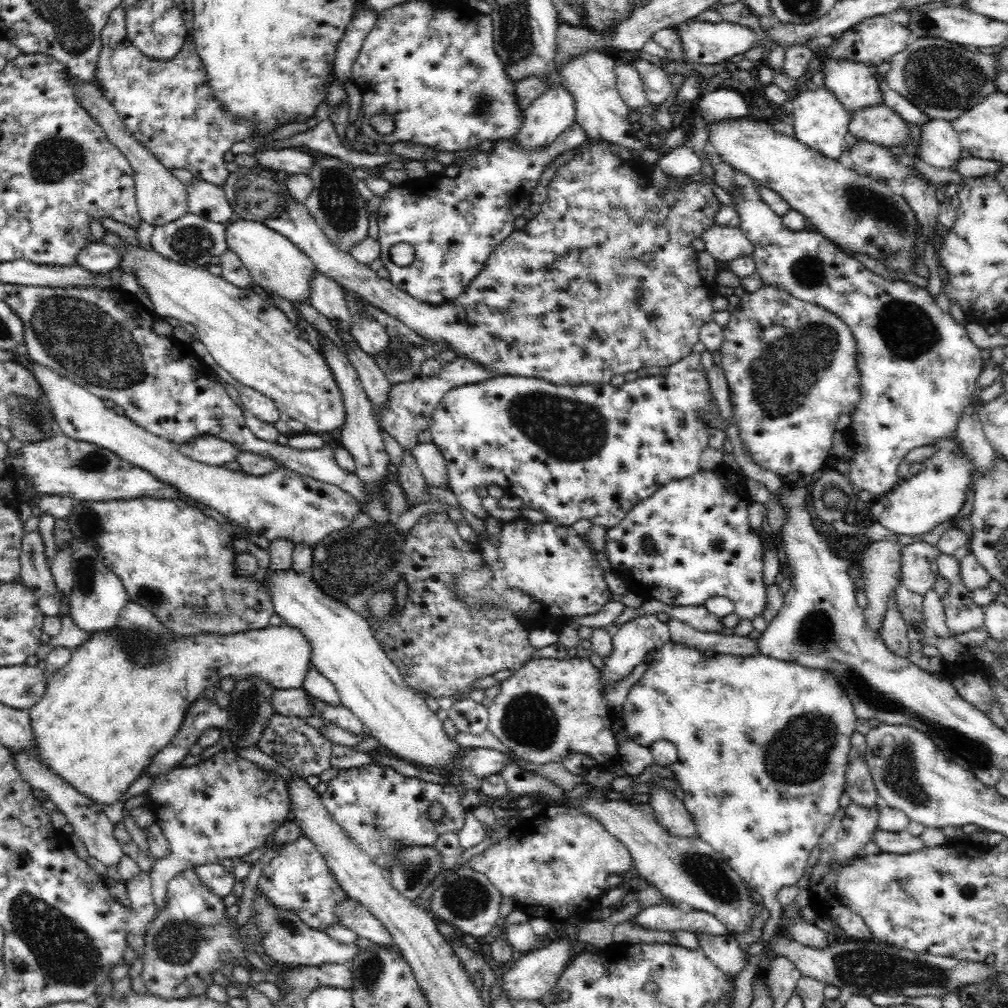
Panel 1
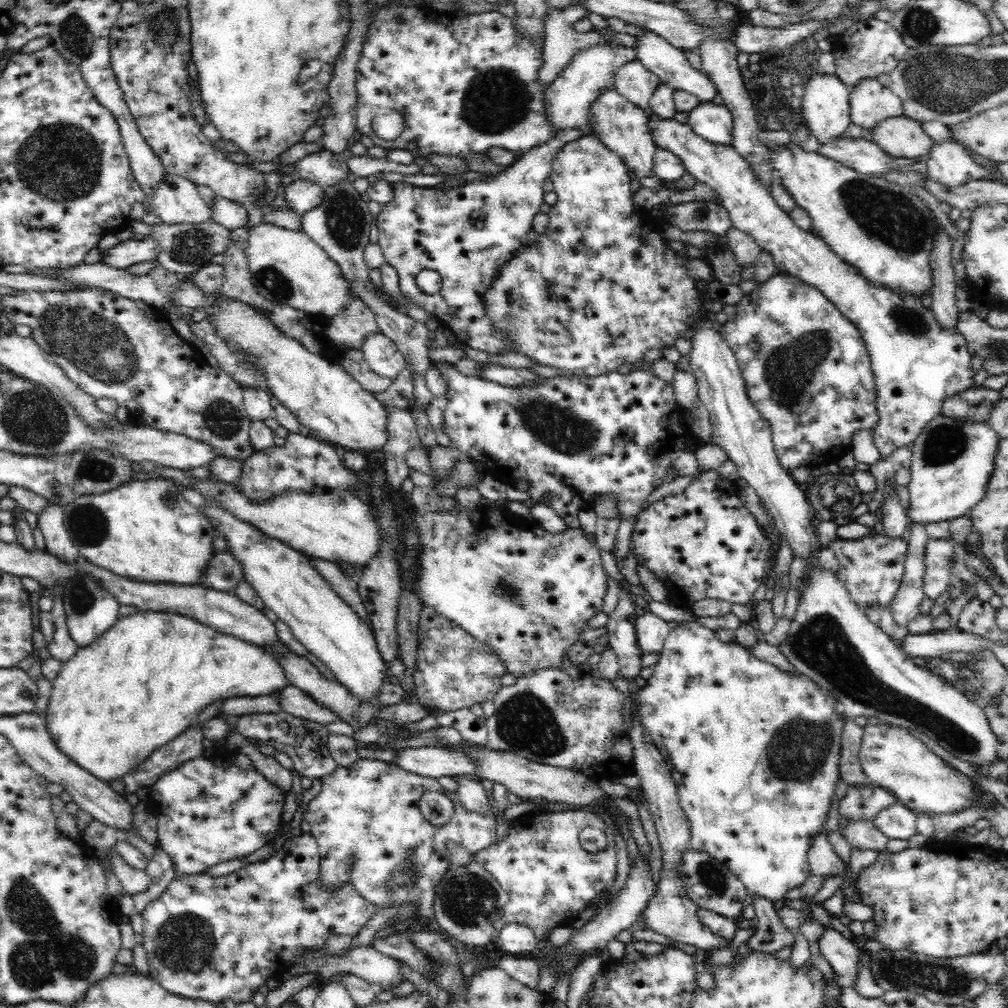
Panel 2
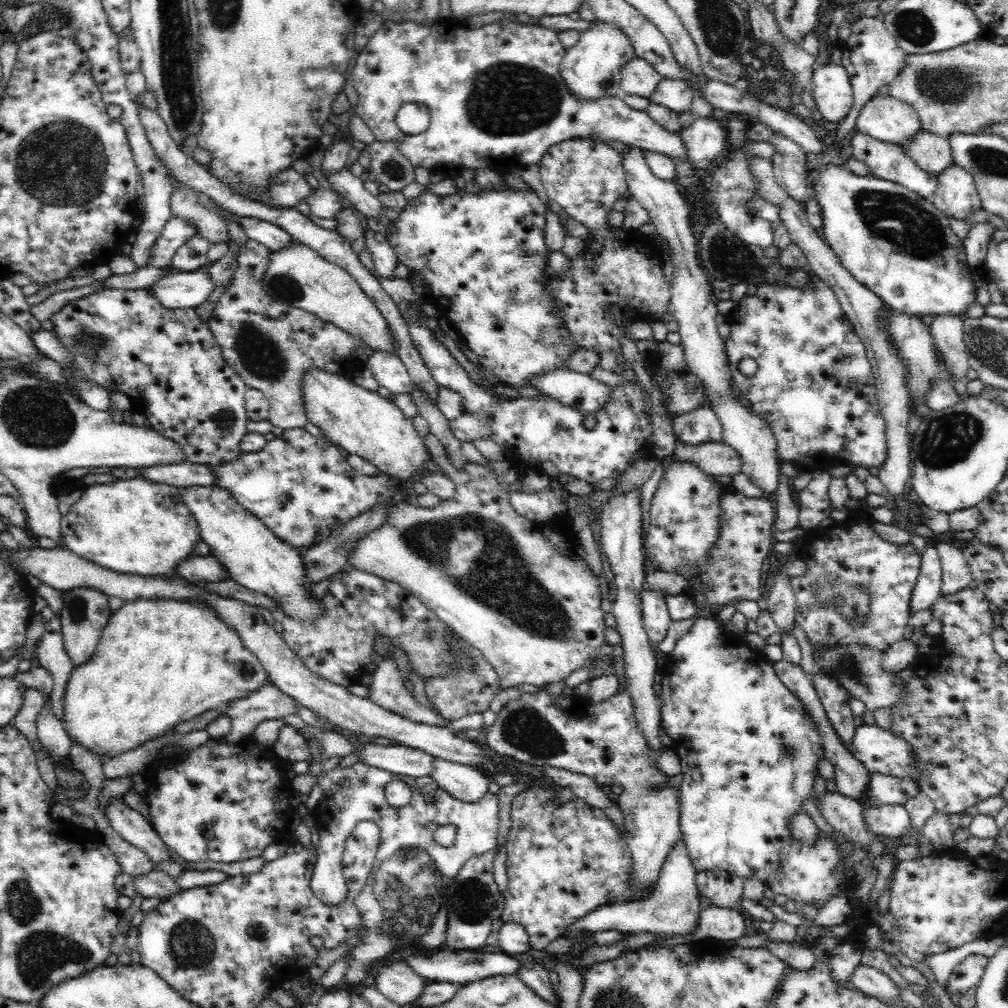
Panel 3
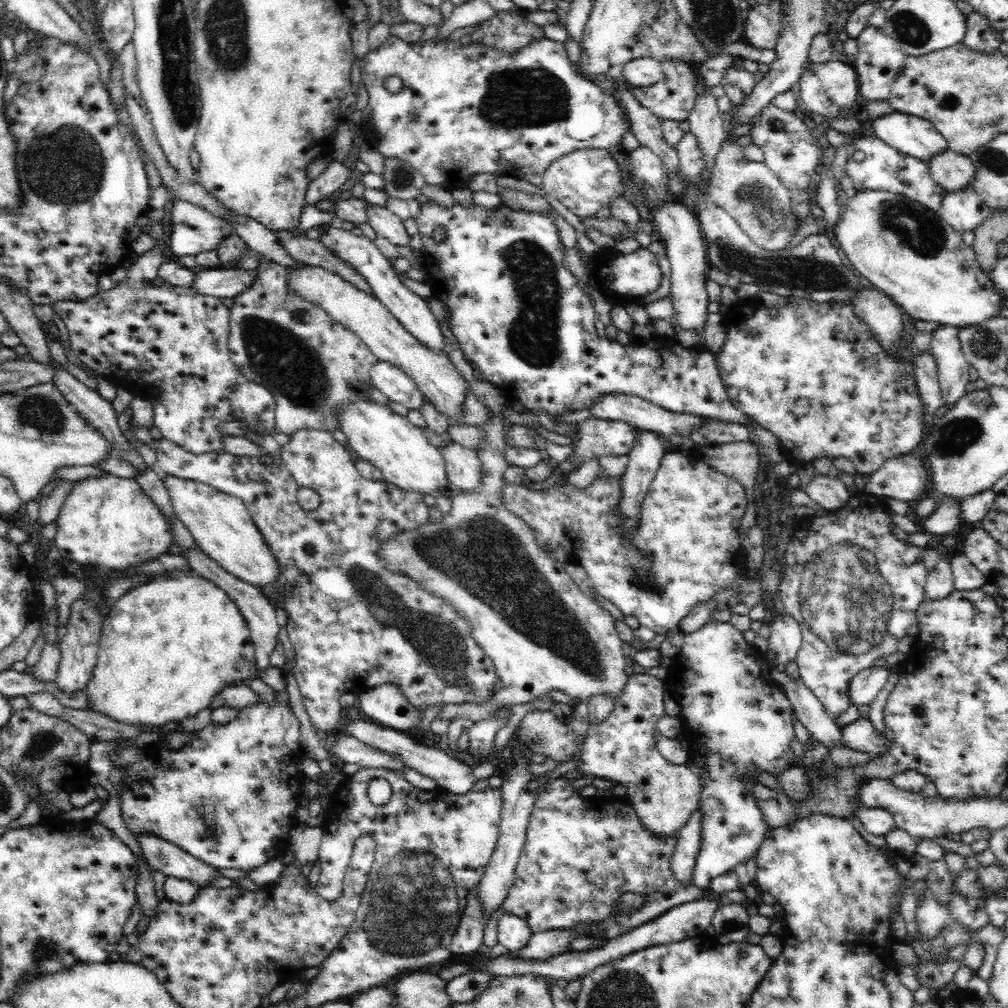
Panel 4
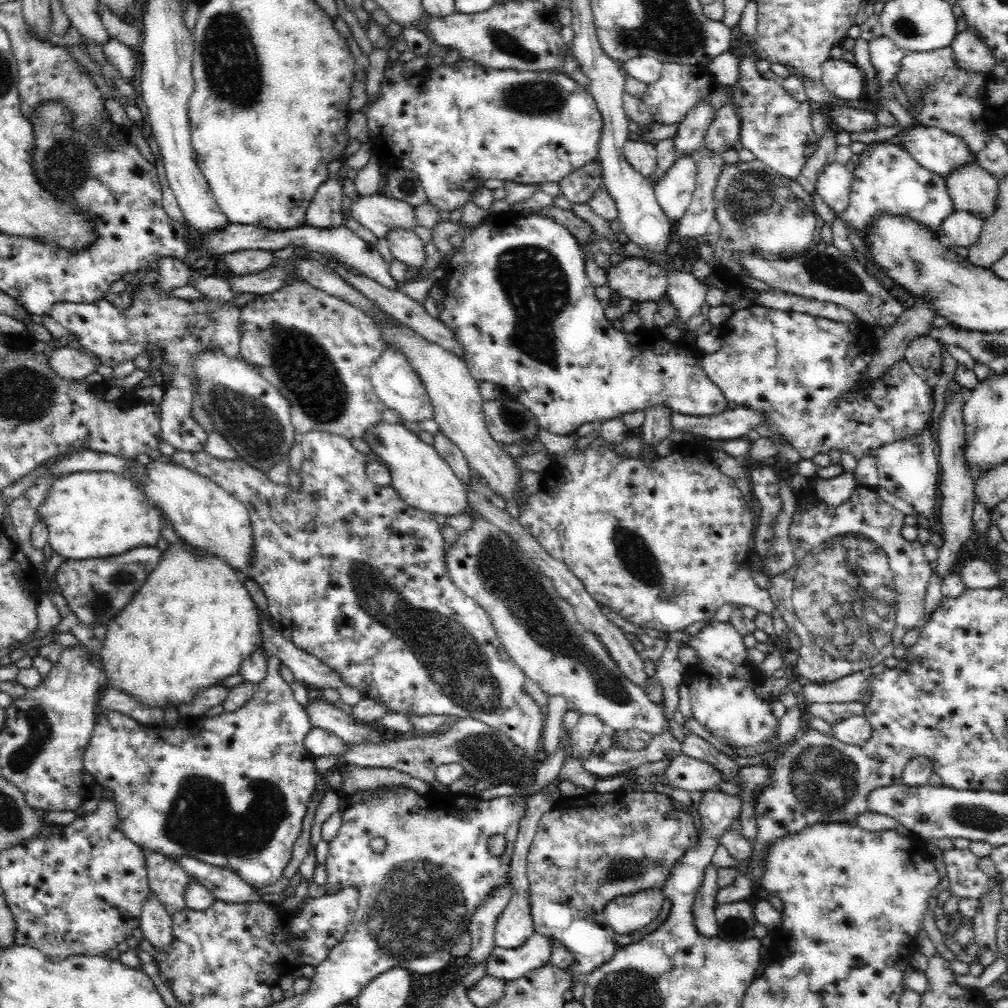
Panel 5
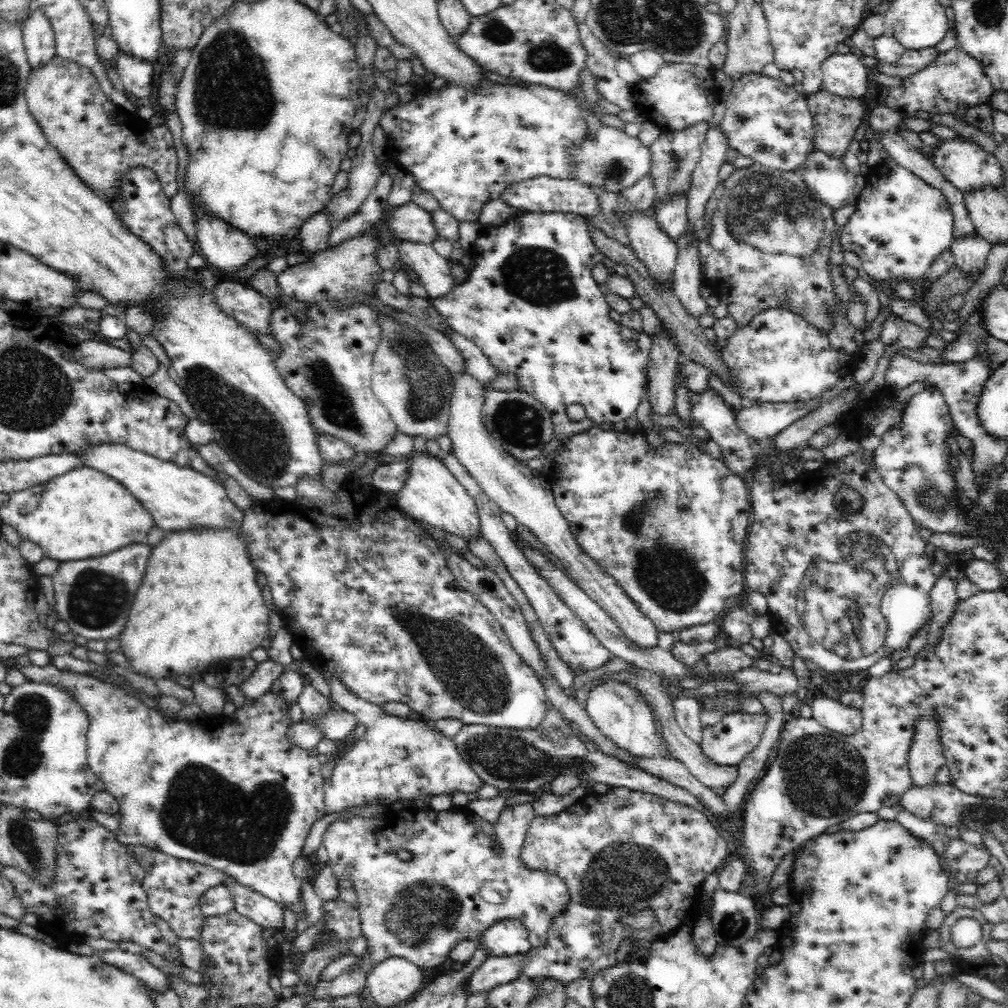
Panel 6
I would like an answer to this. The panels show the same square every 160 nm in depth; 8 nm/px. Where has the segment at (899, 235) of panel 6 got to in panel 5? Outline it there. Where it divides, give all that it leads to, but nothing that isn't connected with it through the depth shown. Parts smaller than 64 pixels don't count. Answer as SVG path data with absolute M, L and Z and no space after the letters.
M893 141L884 143L872 143L865 147L865 150L858 154L858 162L854 164L854 170L850 172L850 194L848 194L848 204L837 215L847 228L854 228L858 234L864 232L864 226L876 218L876 214L887 212L888 214L903 214L908 218L913 218L922 226L927 226L930 230L940 231L942 220L952 212L953 204L948 191L944 177L920 166L911 156L910 153L903 150Z

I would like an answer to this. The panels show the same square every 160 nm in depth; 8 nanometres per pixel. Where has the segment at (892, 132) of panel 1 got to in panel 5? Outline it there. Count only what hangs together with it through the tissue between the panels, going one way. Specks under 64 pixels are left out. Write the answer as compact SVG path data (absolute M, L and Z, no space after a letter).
M976 159L954 168L948 176L944 176L944 183L953 208L979 214L984 219L994 210L998 180L984 170Z

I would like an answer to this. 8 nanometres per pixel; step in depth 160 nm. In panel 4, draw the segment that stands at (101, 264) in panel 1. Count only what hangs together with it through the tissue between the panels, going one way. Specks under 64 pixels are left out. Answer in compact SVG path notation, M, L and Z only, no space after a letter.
M174 199L170 214L170 235L166 251L178 258L186 254L195 256L214 250L222 238L234 232L234 227L202 207Z

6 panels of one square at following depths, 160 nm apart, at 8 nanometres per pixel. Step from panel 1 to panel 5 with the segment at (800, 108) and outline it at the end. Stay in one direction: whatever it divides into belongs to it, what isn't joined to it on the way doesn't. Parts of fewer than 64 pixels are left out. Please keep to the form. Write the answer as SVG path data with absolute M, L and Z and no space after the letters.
M829 59L821 67L821 81L828 94L846 102L860 100L865 74L856 65L844 60Z

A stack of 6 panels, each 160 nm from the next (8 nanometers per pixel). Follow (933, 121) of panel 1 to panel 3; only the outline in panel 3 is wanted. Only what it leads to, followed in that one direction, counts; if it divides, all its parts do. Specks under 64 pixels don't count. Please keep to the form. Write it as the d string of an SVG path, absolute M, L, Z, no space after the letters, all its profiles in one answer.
M952 162L948 168L936 174L936 178L938 182L932 203L945 215L962 220L981 208L974 177L968 170Z

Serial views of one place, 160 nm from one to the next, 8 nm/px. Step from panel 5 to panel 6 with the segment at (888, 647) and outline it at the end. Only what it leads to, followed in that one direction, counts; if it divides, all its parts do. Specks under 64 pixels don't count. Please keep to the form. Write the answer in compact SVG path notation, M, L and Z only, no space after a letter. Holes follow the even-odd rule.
M860 455L846 456L842 459L826 460L822 469L814 474L801 471L799 482L792 481L786 485L775 484L770 478L770 471L764 463L758 464L752 472L752 484L750 484L750 503L751 512L754 513L752 524L750 524L749 534L745 546L744 556L744 576L747 590L759 590L764 594L768 604L768 616L772 622L772 629L779 632L788 640L796 656L810 660L812 664L820 666L825 672L836 675L838 672L852 672L868 670L880 659L889 656L892 652L902 650L908 646L910 638L916 634L925 625L925 621L931 617L930 591L937 578L931 571L928 552L926 552L926 543L919 536L918 528L915 526L914 519L904 507L904 504L897 498L896 493L892 493L881 480L881 476L871 470L866 463L862 463ZM848 486L853 492L859 494L864 502L860 511L856 513L842 513L833 508L836 492ZM840 552L840 554L838 554ZM842 556L844 560L838 562L836 558ZM862 566L862 568L858 568Z

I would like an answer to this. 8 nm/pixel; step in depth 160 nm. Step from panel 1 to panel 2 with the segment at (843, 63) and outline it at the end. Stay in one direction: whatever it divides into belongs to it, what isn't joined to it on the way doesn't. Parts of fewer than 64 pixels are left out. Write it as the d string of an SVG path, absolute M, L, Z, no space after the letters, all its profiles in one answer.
M877 78L861 79L848 92L849 117L852 124L870 131L888 116L900 116L902 103Z

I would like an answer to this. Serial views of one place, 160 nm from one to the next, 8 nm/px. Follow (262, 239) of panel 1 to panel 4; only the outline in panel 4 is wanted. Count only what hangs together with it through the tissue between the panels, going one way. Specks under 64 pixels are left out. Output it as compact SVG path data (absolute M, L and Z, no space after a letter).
M294 262L287 268L286 287L292 295L308 303L318 305L333 322L339 322L345 329L354 333L379 361L391 362L399 366L427 398L450 422L460 424L456 414L464 404L467 381L460 376L446 353L436 353L418 344L416 338L408 334L400 321L372 294L357 289L332 272L320 266Z

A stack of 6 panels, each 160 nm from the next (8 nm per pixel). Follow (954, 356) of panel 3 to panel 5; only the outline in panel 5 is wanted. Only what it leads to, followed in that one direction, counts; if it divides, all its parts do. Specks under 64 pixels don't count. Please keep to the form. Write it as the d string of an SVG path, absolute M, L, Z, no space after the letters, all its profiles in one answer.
M950 383L950 390L944 397L944 409L939 417L938 442L940 454L937 456L940 462L941 483L940 489L940 512L935 516L940 524L939 534L944 540L944 545L938 550L938 560L933 567L938 578L944 578L944 574L955 572L956 563L959 562L958 552L962 544L972 536L973 512L975 506L974 482L971 474L964 465L964 423L963 406L970 390L958 383Z

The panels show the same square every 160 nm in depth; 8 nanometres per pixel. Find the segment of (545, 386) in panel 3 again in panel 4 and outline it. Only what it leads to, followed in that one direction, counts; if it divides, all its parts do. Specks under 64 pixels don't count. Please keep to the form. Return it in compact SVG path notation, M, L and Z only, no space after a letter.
M608 392L602 394L598 398L594 398L594 402L590 406L586 406L591 412L591 416L605 421L624 421L631 427L639 428L641 431L660 432L668 437L672 432L678 432L682 436L688 435L688 432L698 426L702 422L702 417L690 414L674 414L669 413L656 404L652 404L649 400L644 400L635 394L622 394L621 392Z

